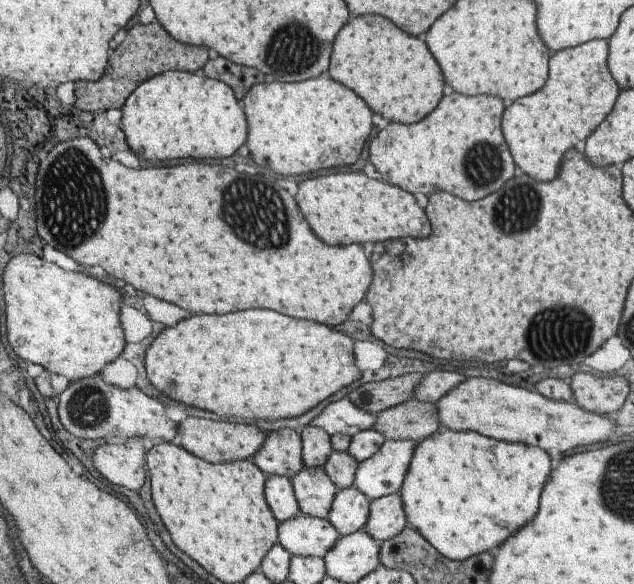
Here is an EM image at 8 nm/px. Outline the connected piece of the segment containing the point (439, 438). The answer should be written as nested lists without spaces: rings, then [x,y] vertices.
[[[441,424],[434,435],[417,443],[417,451],[414,452],[414,459],[410,464],[408,474],[405,475],[404,483],[399,493],[405,503],[408,524],[413,528],[417,528],[422,533],[424,539],[427,540],[440,555],[447,557],[449,560],[462,561],[480,554],[485,554],[486,552],[494,552],[505,543],[507,539],[517,534],[530,522],[533,522],[538,515],[537,507],[539,507],[539,499],[542,499],[542,492],[550,479],[551,473],[551,459],[549,459],[549,455],[545,453],[543,448],[518,442],[495,441],[495,439],[480,435],[479,432],[472,430],[455,432]]]

